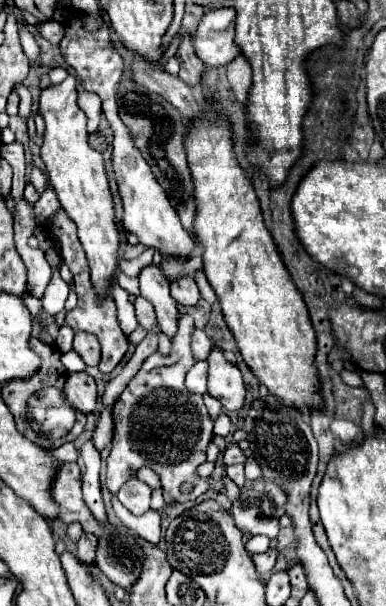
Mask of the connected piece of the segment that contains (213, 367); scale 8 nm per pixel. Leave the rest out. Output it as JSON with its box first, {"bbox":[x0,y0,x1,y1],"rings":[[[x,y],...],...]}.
{"bbox":[206,343,246,411],"rings":[[[216,343],[212,345],[206,363],[208,363],[208,393],[216,397],[226,411],[240,411],[244,405],[246,389],[238,367],[224,357],[224,351]]]}

